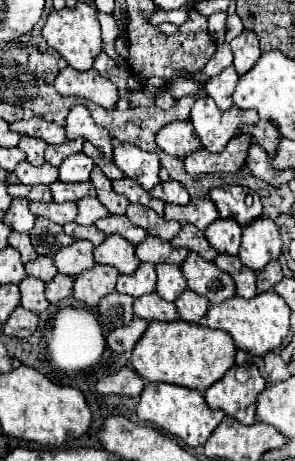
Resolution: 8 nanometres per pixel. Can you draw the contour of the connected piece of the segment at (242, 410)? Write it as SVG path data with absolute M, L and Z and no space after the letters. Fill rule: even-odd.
M247 363L245 369L249 371L247 383L237 383L235 369L229 369L221 381L207 389L205 401L211 409L221 409L225 415L251 425L255 423L255 403L257 395L265 389L265 379L253 363Z

